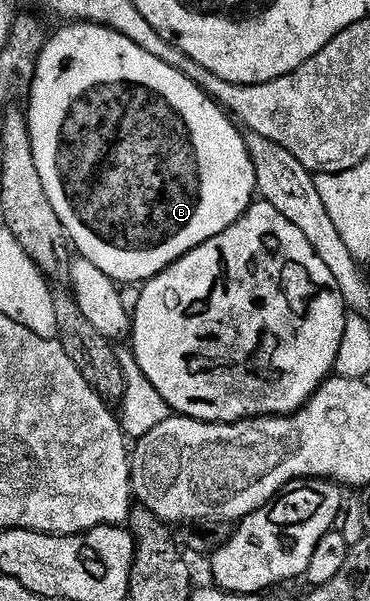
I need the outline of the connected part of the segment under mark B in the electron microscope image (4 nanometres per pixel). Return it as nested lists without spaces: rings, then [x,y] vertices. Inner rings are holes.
[[[75,21],[70,25],[63,25],[56,35],[54,32],[48,38],[47,44],[43,46],[41,57],[37,61],[37,73],[27,105],[25,114],[27,128],[33,141],[33,161],[37,161],[37,173],[41,173],[41,185],[45,185],[45,194],[49,197],[49,202],[53,204],[53,213],[61,217],[61,225],[67,230],[67,238],[73,244],[74,250],[82,258],[93,261],[93,265],[101,269],[101,273],[105,273],[120,285],[126,285],[126,283],[142,285],[148,279],[154,279],[166,267],[178,261],[181,256],[197,249],[205,241],[217,237],[217,233],[229,229],[229,225],[236,223],[256,198],[253,161],[249,157],[244,132],[236,126],[232,116],[198,84],[189,77],[185,77],[185,73],[153,57],[153,53],[145,53],[145,49],[129,41],[127,35],[102,27],[100,23]]]

